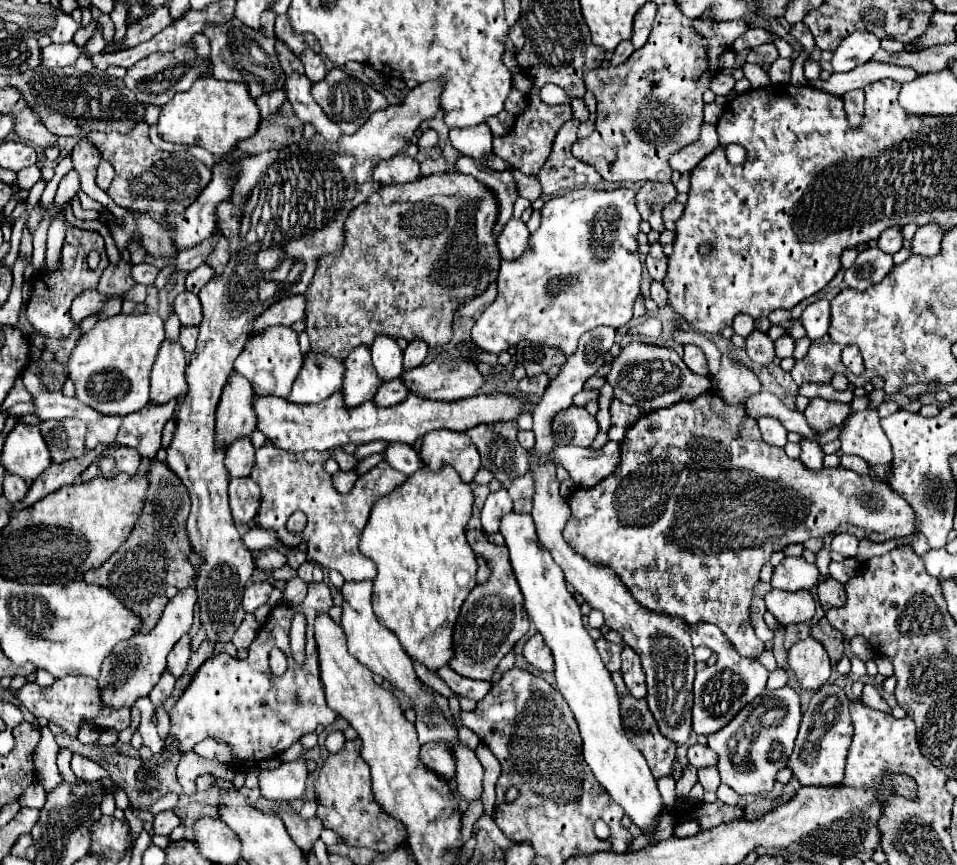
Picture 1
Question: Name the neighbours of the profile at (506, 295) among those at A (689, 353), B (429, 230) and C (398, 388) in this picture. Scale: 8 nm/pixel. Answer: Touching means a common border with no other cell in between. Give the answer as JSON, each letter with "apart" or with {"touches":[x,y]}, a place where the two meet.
{"A":"apart","B":{"touches":[498,270]},"C":"apart"}

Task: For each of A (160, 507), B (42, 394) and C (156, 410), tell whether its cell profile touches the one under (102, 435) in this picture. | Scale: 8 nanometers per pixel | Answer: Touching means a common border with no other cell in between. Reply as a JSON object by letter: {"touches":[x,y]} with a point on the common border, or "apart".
{"A":"apart","B":{"touches":[95,420]},"C":{"touches":[117,430]}}

